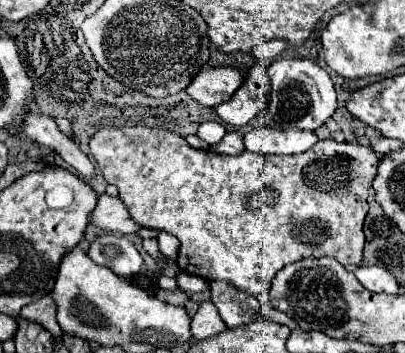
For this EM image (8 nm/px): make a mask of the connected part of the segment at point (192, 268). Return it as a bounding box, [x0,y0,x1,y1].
[90,126,384,296]

